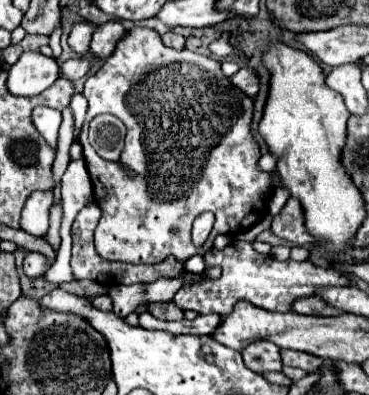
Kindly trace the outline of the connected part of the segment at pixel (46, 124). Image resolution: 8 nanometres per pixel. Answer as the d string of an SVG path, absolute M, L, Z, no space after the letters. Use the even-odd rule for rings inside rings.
M35 107L33 109L33 123L37 131L45 137L51 147L57 147L57 131L61 125L61 113L51 107Z

